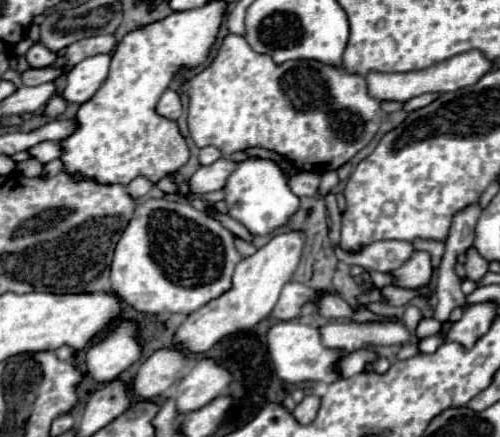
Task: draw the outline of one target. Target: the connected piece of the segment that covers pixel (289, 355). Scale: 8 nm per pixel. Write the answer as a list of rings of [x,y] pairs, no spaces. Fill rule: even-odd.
[[[277,322],[269,332],[267,332],[267,346],[269,346],[269,356],[273,360],[275,374],[279,374],[281,380],[299,384],[307,380],[321,380],[321,382],[337,382],[339,374],[335,374],[335,362],[339,358],[347,356],[349,352],[345,350],[327,350],[319,338],[319,328],[305,326],[299,322]]]

